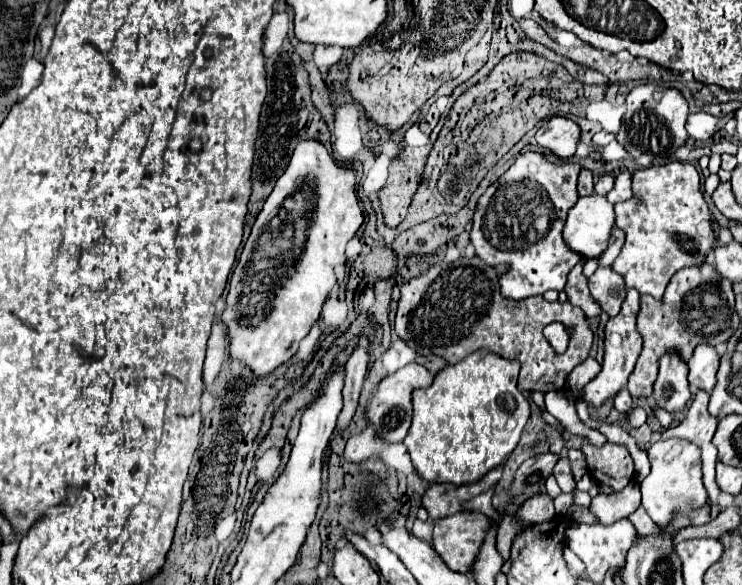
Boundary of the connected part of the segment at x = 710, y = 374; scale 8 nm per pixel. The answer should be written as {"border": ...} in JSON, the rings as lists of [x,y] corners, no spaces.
{"border":[[[709,345],[695,347],[693,357],[687,361],[689,365],[689,385],[693,389],[703,389],[707,393],[713,391],[717,379],[717,367],[719,367],[719,355]]]}

